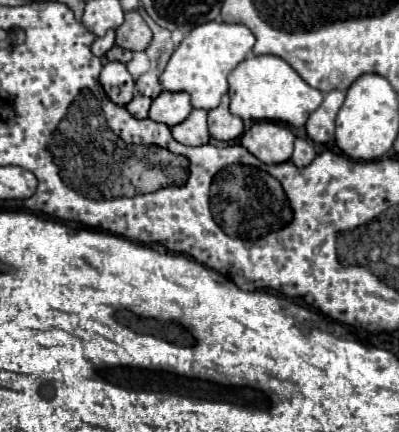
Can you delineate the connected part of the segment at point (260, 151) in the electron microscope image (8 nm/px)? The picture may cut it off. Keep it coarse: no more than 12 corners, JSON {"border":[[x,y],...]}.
{"border":[[253,123],[241,145],[267,165],[289,161],[295,135]]}

